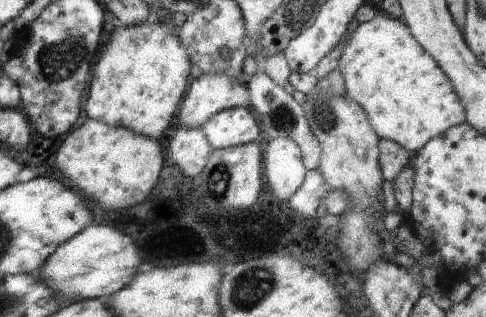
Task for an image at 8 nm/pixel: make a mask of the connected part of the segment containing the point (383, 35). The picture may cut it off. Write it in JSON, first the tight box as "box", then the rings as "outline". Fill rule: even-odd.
{"box":[338,13,467,155],"outline":[[[378,13],[372,20],[360,23],[346,40],[338,67],[344,78],[344,93],[364,108],[378,138],[400,144],[411,155],[415,155],[431,138],[467,122],[466,110],[454,92],[452,82],[442,72],[438,62],[416,42],[410,28],[402,20]]]}

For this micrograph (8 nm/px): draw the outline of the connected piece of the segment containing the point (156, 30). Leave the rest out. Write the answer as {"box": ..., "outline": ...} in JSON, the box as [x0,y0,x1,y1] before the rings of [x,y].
{"box":[85,23,192,139],"outline":[[[162,23],[120,24],[98,55],[89,79],[90,90],[85,106],[87,118],[159,139],[175,122],[181,99],[192,80],[192,64],[179,37],[170,33]]]}

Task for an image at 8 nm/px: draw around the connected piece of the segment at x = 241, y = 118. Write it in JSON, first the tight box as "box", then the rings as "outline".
{"box":[202,107,261,150],"outline":[[[247,107],[222,110],[212,115],[202,130],[213,150],[259,140],[261,130]]]}

